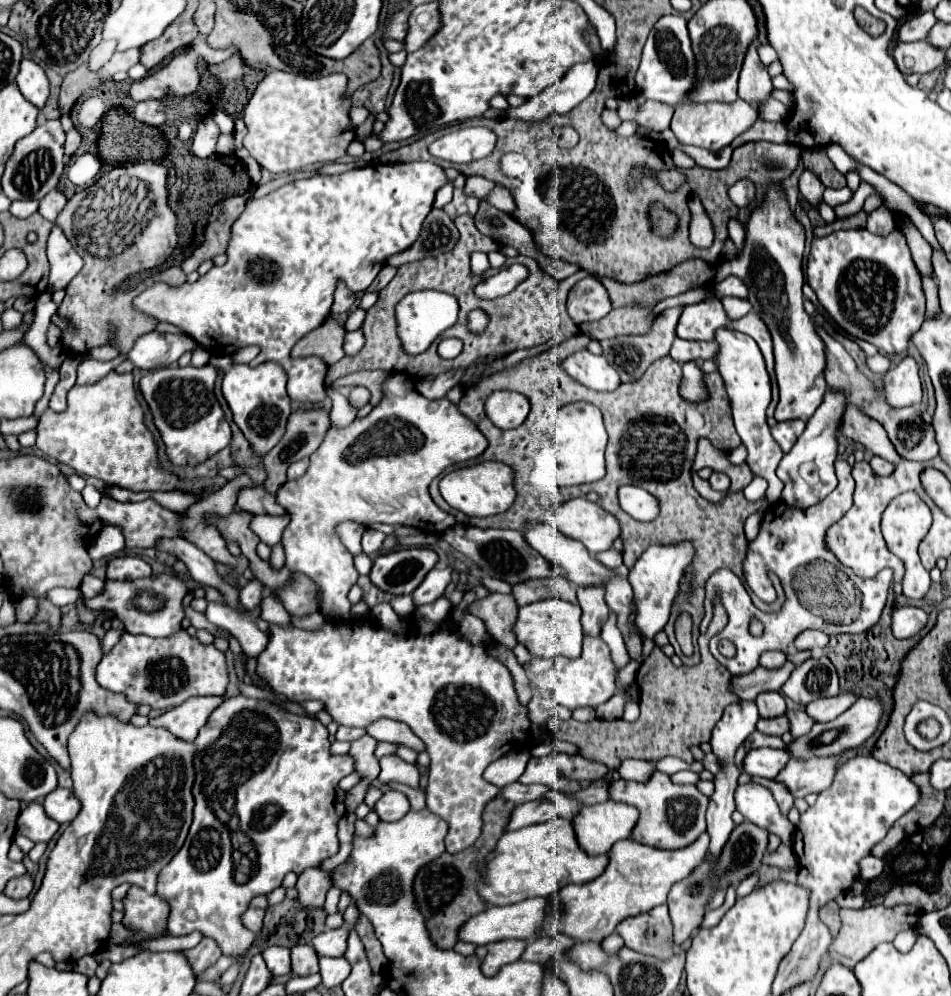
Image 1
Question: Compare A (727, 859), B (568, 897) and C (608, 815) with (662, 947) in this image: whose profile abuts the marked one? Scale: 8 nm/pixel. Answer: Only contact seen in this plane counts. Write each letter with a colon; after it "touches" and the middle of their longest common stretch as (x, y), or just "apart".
A: touches (672, 926)
B: touches (638, 914)
C: apart

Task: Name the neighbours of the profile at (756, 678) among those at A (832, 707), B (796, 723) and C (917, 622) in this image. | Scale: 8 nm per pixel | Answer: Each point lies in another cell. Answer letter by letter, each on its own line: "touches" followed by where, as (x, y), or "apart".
A: apart
B: apart
C: apart

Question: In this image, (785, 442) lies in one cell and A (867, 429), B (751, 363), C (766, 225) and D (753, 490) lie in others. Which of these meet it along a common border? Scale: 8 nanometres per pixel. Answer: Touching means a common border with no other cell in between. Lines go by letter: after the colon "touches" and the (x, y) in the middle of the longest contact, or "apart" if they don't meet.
A: apart
B: touches (776, 441)
C: touches (792, 419)
D: apart

